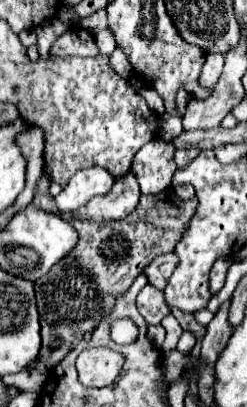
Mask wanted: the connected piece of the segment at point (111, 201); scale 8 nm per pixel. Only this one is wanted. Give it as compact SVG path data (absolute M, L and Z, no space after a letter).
M132 171L120 175L110 193L102 195L98 199L92 199L92 203L86 203L84 207L80 207L80 211L72 211L72 213L60 213L64 219L70 219L70 215L76 217L86 217L86 219L122 219L124 215L132 213L136 203L140 199L140 187L136 181L136 175Z

